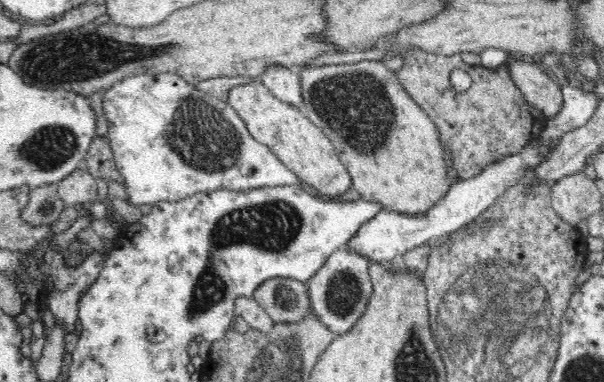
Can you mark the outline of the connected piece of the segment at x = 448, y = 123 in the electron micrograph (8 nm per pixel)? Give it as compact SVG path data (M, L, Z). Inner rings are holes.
M423 49L404 55L407 58L406 64L400 70L394 72L395 76L399 83L404 86L404 90L409 94L409 97L437 126L443 145L445 145L445 148L449 148L449 160L453 161L452 172L457 172L457 176L461 179L471 178L479 174L489 164L495 163L508 155L519 153L547 126L546 114L543 114L539 108L535 108L525 99L521 90L515 85L512 76L508 73L507 64L499 66L498 70L489 70L481 64L477 66L467 64L460 53L445 56ZM457 68L467 71L467 74L470 74L471 79L473 79L471 87L466 92L457 92L450 84L449 74Z

